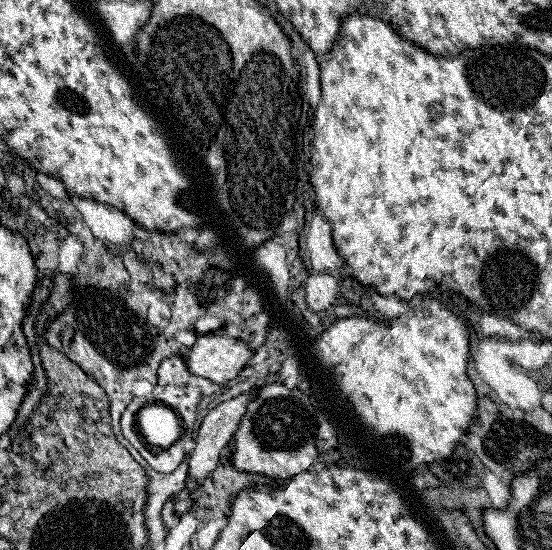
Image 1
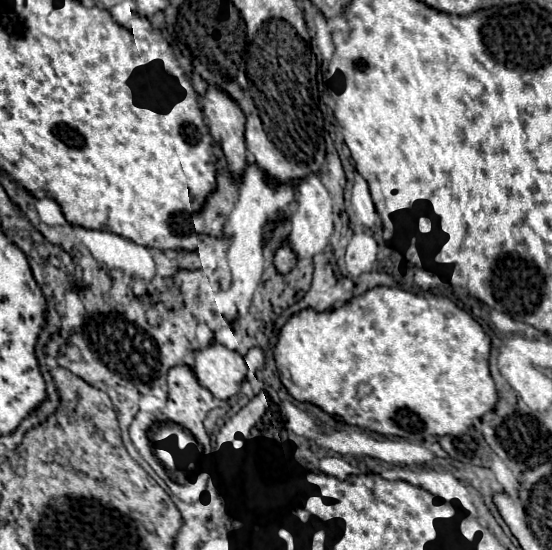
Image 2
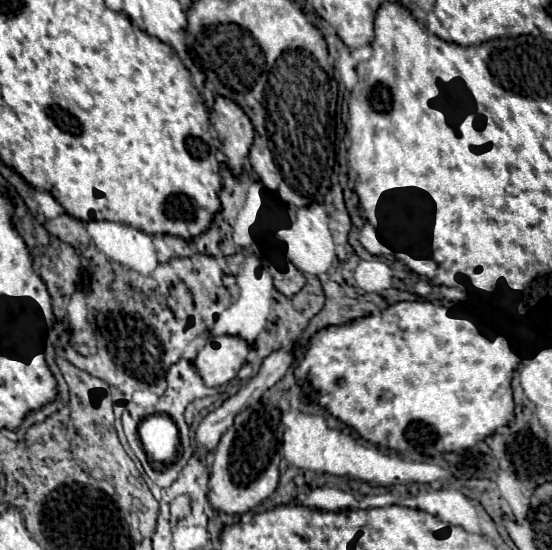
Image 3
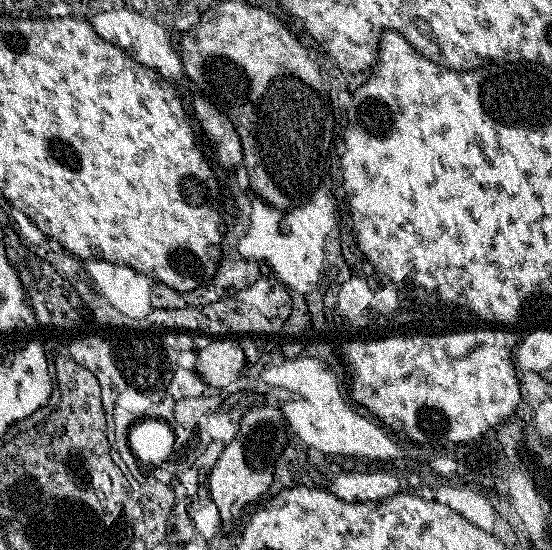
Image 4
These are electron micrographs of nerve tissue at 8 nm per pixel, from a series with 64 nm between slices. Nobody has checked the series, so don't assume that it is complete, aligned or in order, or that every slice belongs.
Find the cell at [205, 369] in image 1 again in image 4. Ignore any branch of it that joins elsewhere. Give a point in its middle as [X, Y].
[220, 365]

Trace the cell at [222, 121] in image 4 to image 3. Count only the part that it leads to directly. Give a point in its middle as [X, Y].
[234, 128]

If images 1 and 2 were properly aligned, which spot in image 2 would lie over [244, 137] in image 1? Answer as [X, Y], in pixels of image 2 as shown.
[266, 88]

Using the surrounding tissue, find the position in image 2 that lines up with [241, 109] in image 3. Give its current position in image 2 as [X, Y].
[229, 85]

